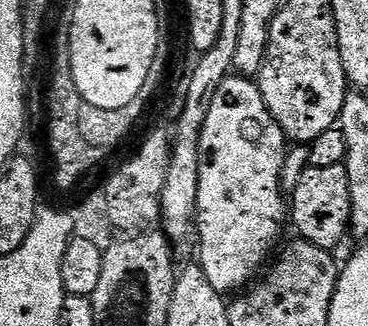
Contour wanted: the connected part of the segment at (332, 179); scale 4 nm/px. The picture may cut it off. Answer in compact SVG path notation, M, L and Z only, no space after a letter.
M344 165L334 167L308 167L300 180L297 189L290 194L290 221L296 224L301 238L329 251L349 232L352 220L350 203L350 183L348 170Z

